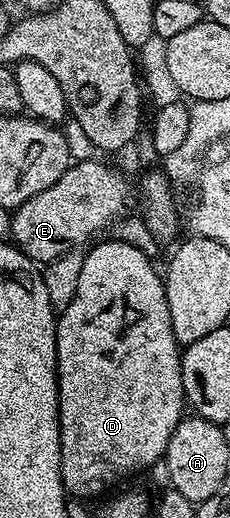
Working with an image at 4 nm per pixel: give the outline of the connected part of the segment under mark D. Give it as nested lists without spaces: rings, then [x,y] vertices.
[[[112,242],[90,246],[90,251],[84,252],[75,297],[71,297],[71,305],[60,312],[57,320],[61,480],[66,492],[81,501],[103,494],[120,479],[151,466],[156,459],[158,462],[187,411],[181,380],[182,352],[172,333],[162,276],[157,276],[154,260],[135,245]]]

